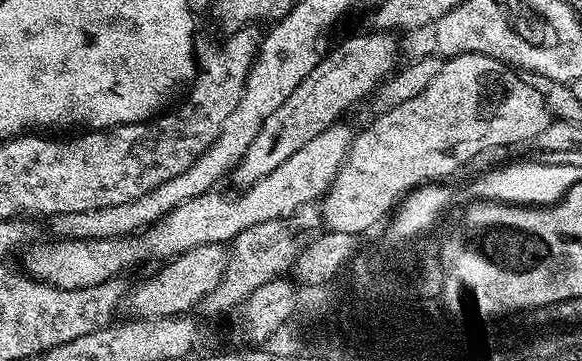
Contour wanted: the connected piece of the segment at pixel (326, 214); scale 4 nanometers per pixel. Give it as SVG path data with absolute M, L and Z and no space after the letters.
M468 52L462 56L450 56L445 60L443 70L439 70L438 76L431 81L431 86L427 86L427 90L423 90L423 94L419 94L416 98L411 98L407 102L403 102L403 106L395 106L395 110L383 112L372 117L374 120L366 126L365 129L358 131L354 135L352 144L349 147L349 152L345 156L345 160L341 164L341 168L337 172L333 184L325 193L321 204L321 216L325 219L324 227L331 232L352 232L354 234L362 234L368 228L373 228L377 223L384 221L398 207L401 201L413 191L414 188L421 184L426 184L429 181L444 181L449 178L452 172L457 172L464 166L468 160L476 158L480 152L485 152L488 148L505 148L508 144L521 144L524 140L529 142L536 141L537 136L541 131L550 124L551 115L549 108L545 104L544 99L539 92L533 90L531 86L524 81L521 74L518 74L510 65L504 64L501 60L496 60L490 56L484 56L478 52Z

